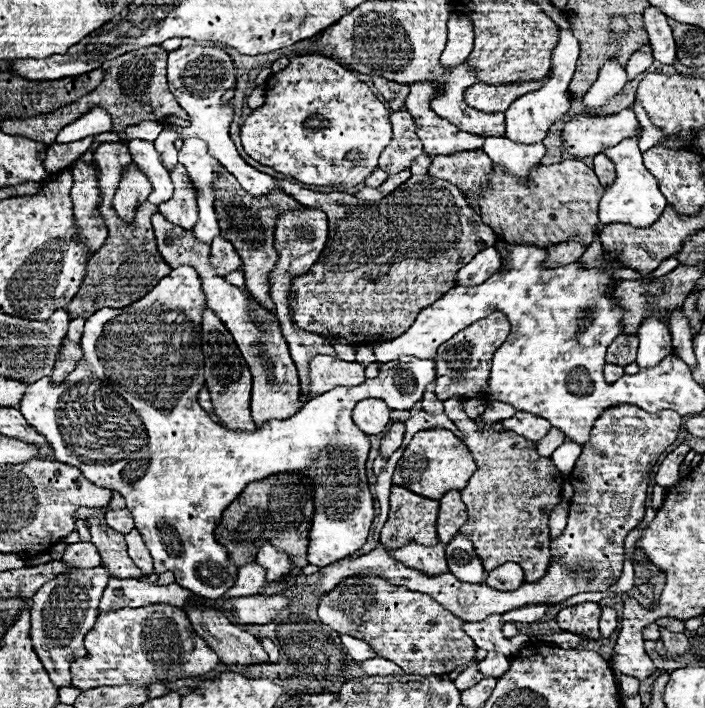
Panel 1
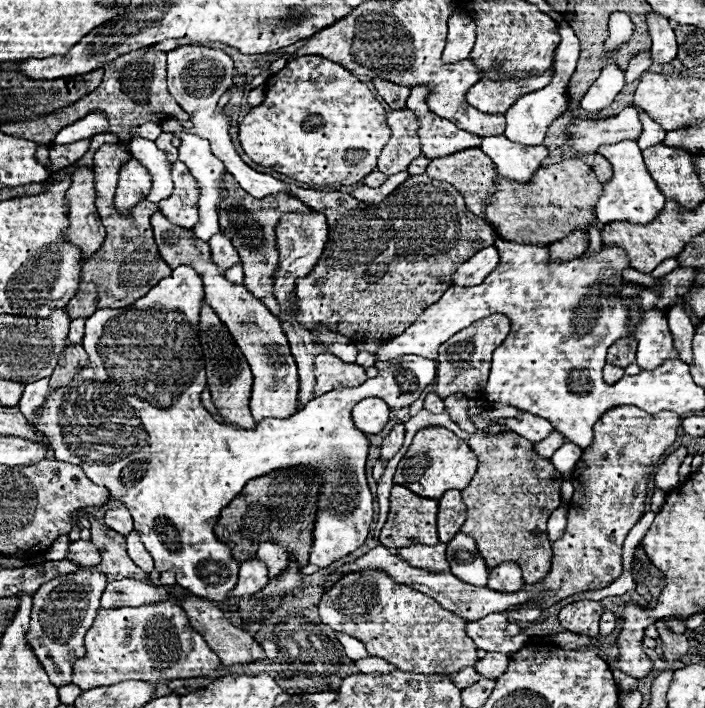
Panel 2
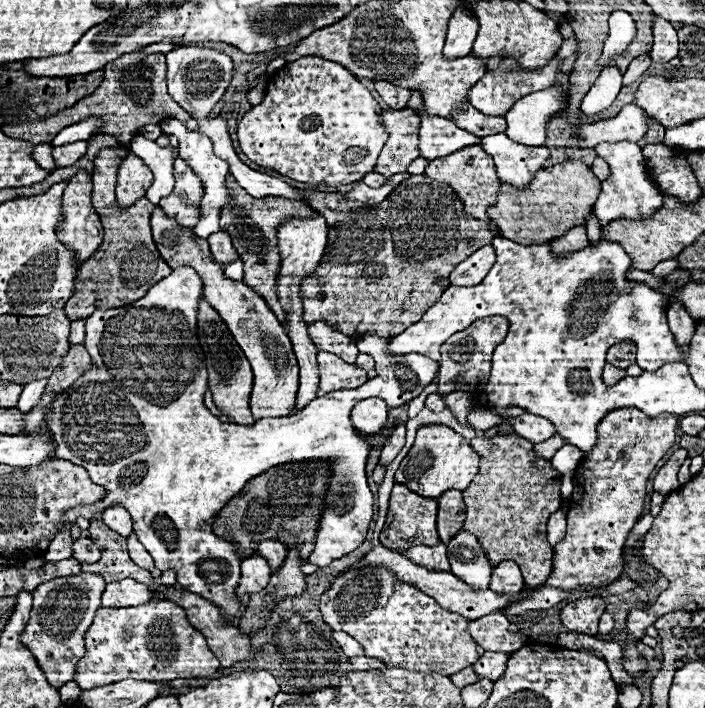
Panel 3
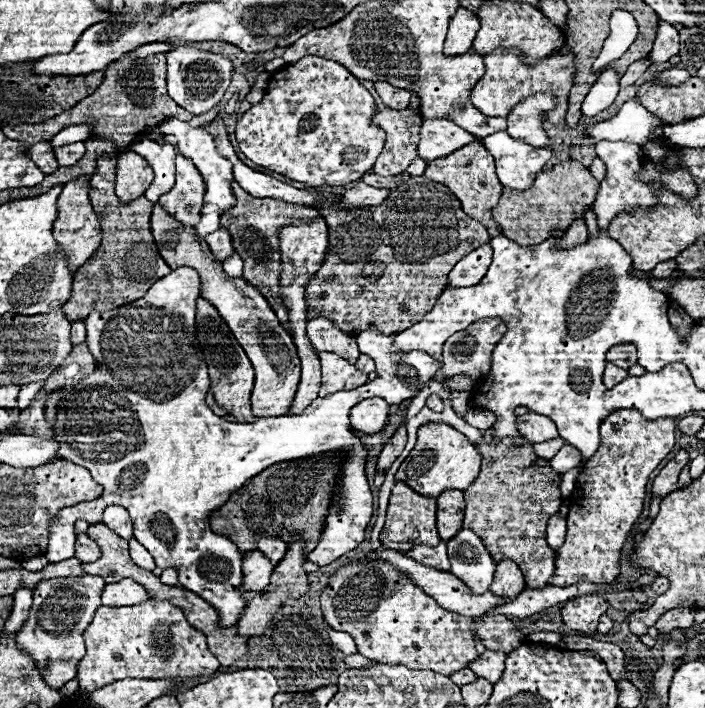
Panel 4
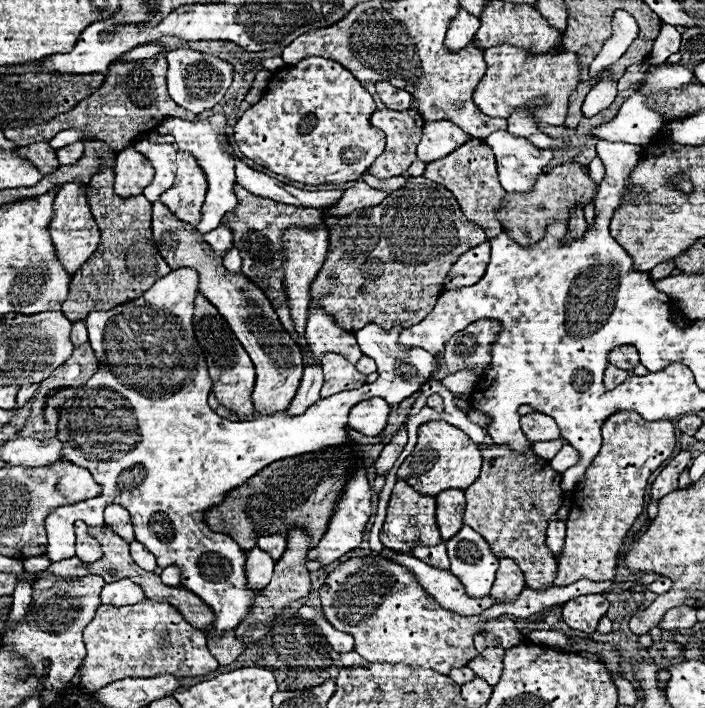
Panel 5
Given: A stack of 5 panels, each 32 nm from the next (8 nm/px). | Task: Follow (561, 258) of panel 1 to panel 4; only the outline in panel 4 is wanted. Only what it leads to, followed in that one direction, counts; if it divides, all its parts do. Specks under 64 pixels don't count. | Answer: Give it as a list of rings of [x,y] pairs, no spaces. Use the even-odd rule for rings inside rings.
[[[576,220],[568,230],[566,230],[566,234],[560,238],[560,240],[556,240],[556,248],[558,250],[570,250],[570,248],[574,248],[574,246],[578,246],[578,244],[586,244],[586,240],[588,240],[588,232],[586,232],[586,224],[584,224],[584,220]]]

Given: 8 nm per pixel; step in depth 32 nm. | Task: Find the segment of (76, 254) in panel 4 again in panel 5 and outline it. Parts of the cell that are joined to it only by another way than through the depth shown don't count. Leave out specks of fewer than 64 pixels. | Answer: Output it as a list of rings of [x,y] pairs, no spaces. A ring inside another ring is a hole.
[[[68,182],[60,188],[56,200],[54,200],[54,220],[50,222],[50,236],[58,250],[58,256],[68,270],[68,274],[74,274],[98,248],[100,242],[100,230],[98,224],[90,212],[88,198],[86,198],[86,184],[82,182]]]

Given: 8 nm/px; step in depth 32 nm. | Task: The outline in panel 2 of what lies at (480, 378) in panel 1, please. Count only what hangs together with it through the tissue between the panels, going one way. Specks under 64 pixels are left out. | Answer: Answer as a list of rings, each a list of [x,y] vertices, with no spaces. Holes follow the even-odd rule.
[[[492,314],[488,318],[474,322],[466,330],[460,330],[448,342],[444,342],[438,350],[438,360],[436,360],[438,362],[436,394],[440,398],[448,398],[452,394],[466,394],[468,398],[480,398],[488,382],[492,352],[504,342],[508,332],[510,332],[508,318],[504,318],[504,314]],[[454,378],[458,378],[460,382],[454,382]]]

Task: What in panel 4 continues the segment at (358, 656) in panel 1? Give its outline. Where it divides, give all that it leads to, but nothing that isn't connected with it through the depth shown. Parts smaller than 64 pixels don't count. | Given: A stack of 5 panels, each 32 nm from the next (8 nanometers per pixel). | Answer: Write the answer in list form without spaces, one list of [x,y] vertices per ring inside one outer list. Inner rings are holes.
[[[328,628],[328,634],[330,634],[330,642],[332,642],[338,650],[342,650],[344,654],[358,654],[358,646],[356,646],[356,642],[354,642],[354,638],[352,638],[350,634],[346,634],[346,632],[336,632],[336,630],[332,630],[332,628]]]

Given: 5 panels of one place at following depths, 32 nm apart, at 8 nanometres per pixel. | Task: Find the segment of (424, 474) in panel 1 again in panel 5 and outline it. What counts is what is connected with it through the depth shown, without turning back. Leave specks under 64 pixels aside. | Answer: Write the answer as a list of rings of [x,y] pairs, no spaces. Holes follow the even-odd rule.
[[[428,422],[418,428],[418,442],[412,454],[402,462],[396,476],[420,494],[438,496],[448,488],[466,490],[480,476],[480,464],[482,456],[478,446],[464,432],[446,422]]]

